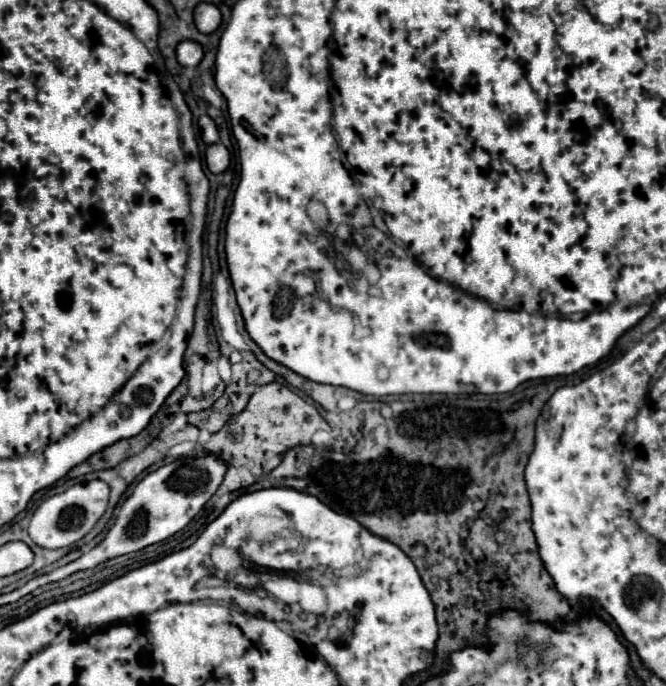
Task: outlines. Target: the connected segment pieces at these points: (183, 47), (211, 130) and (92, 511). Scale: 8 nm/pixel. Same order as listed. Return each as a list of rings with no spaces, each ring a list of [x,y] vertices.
[[[181,41],[177,45],[177,61],[183,67],[197,67],[203,59],[203,47],[195,41]]]
[[[203,115],[199,119],[199,127],[201,127],[201,139],[211,145],[211,143],[217,143],[219,141],[219,133],[217,133],[217,127],[213,123],[213,119],[209,115]]]
[[[93,479],[85,485],[73,485],[67,491],[45,499],[37,507],[37,511],[29,523],[29,535],[39,547],[45,547],[45,549],[67,547],[67,545],[83,539],[95,527],[95,523],[105,513],[107,503],[109,503],[109,485],[105,481]]]

